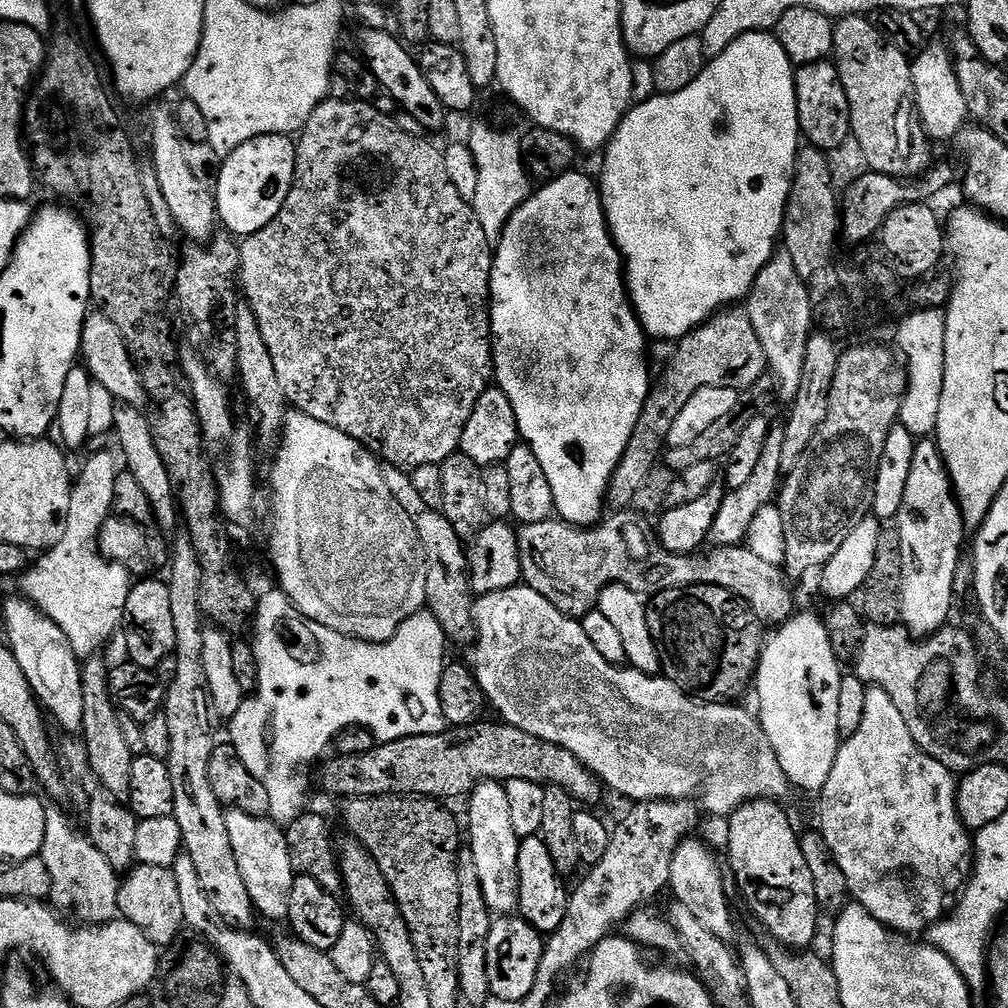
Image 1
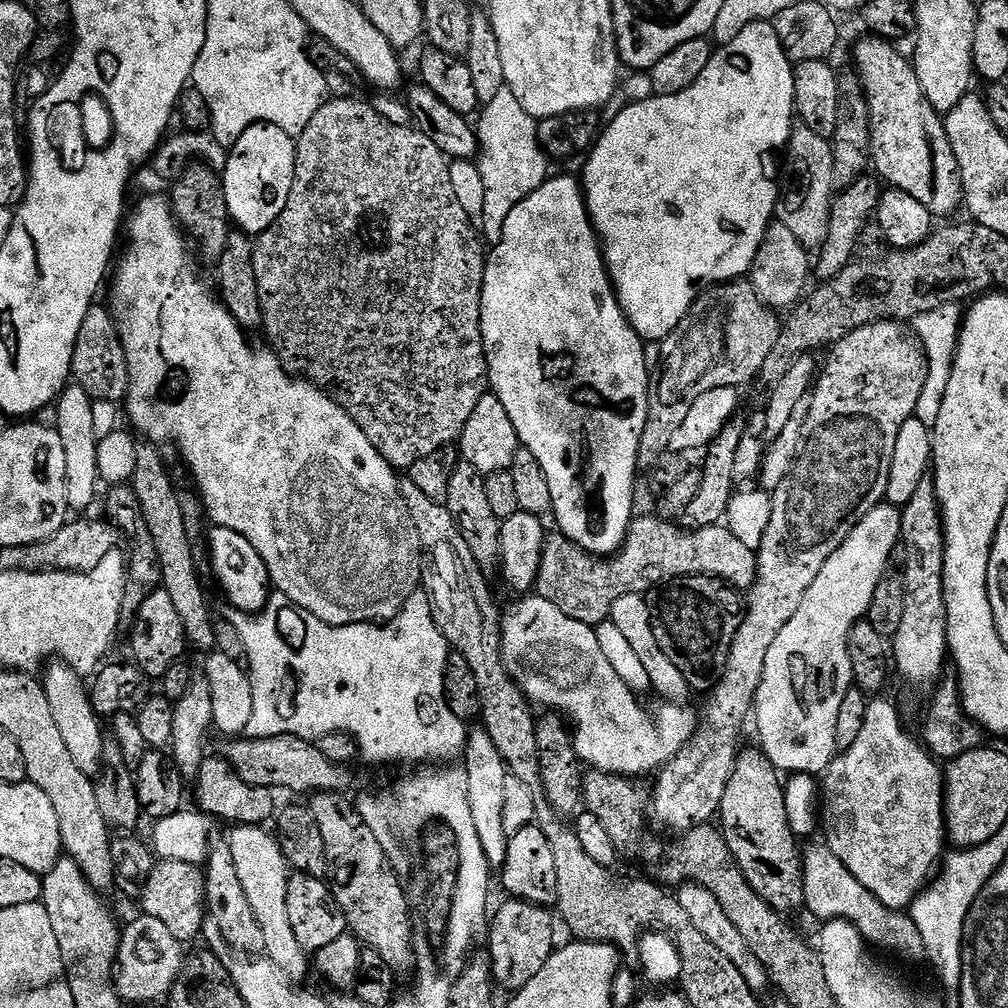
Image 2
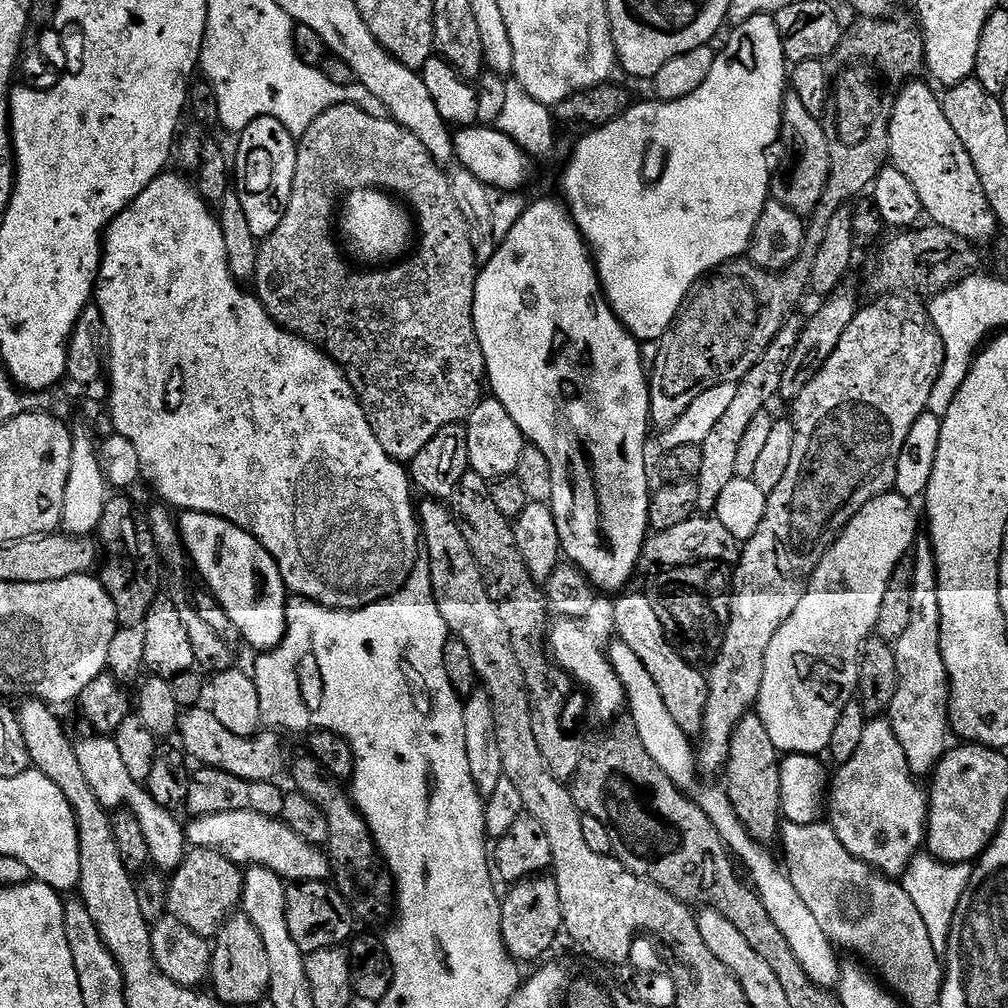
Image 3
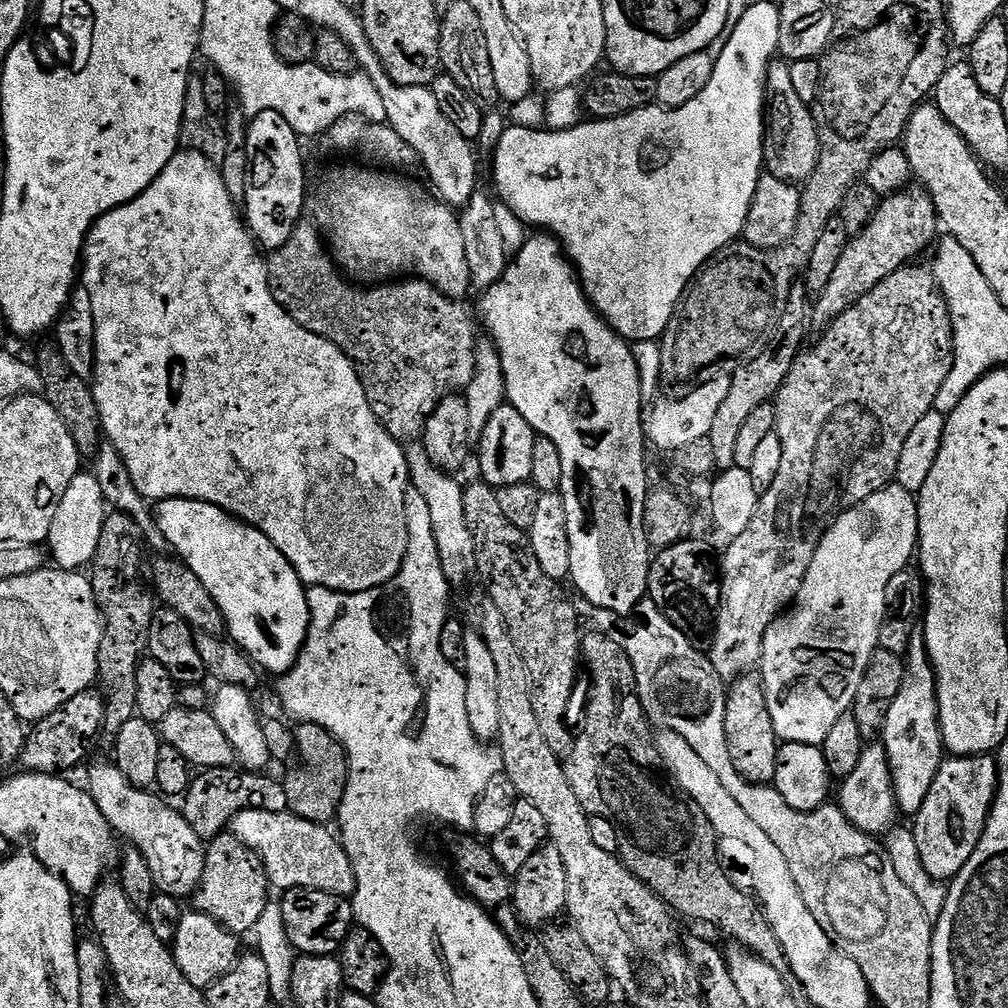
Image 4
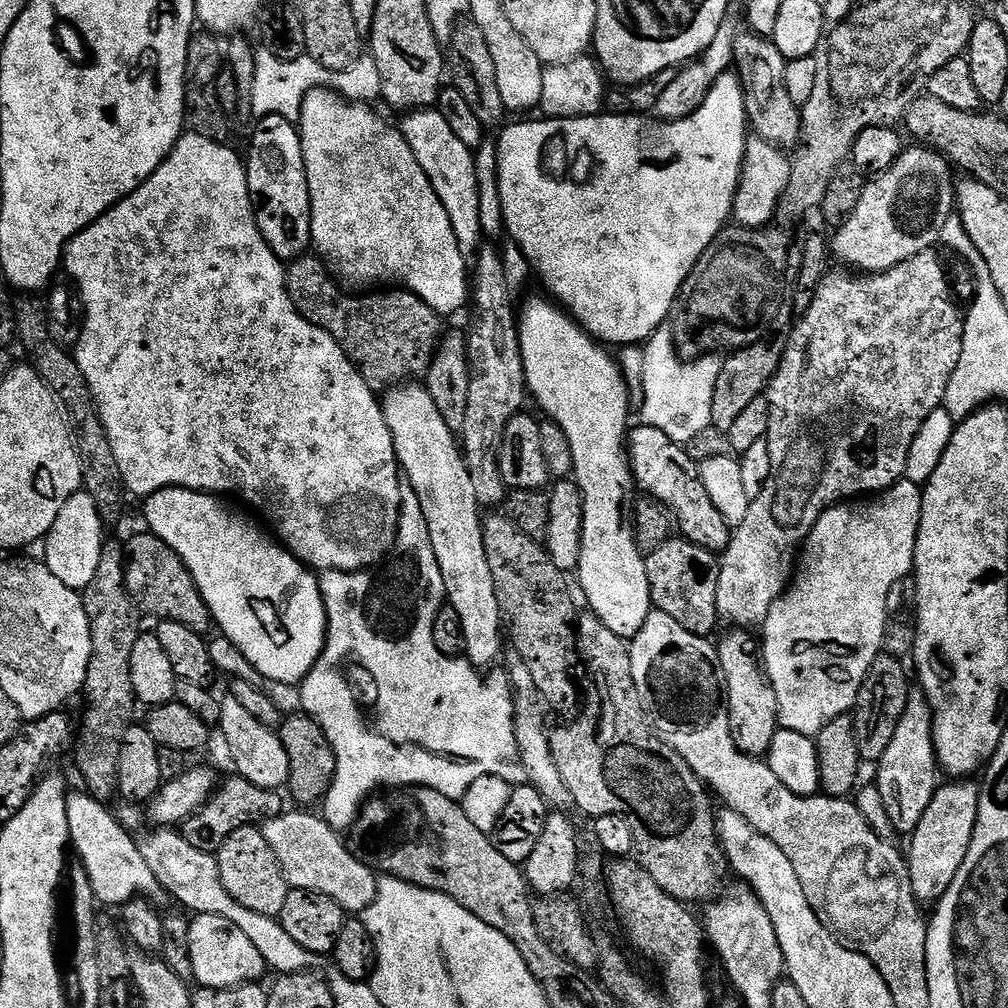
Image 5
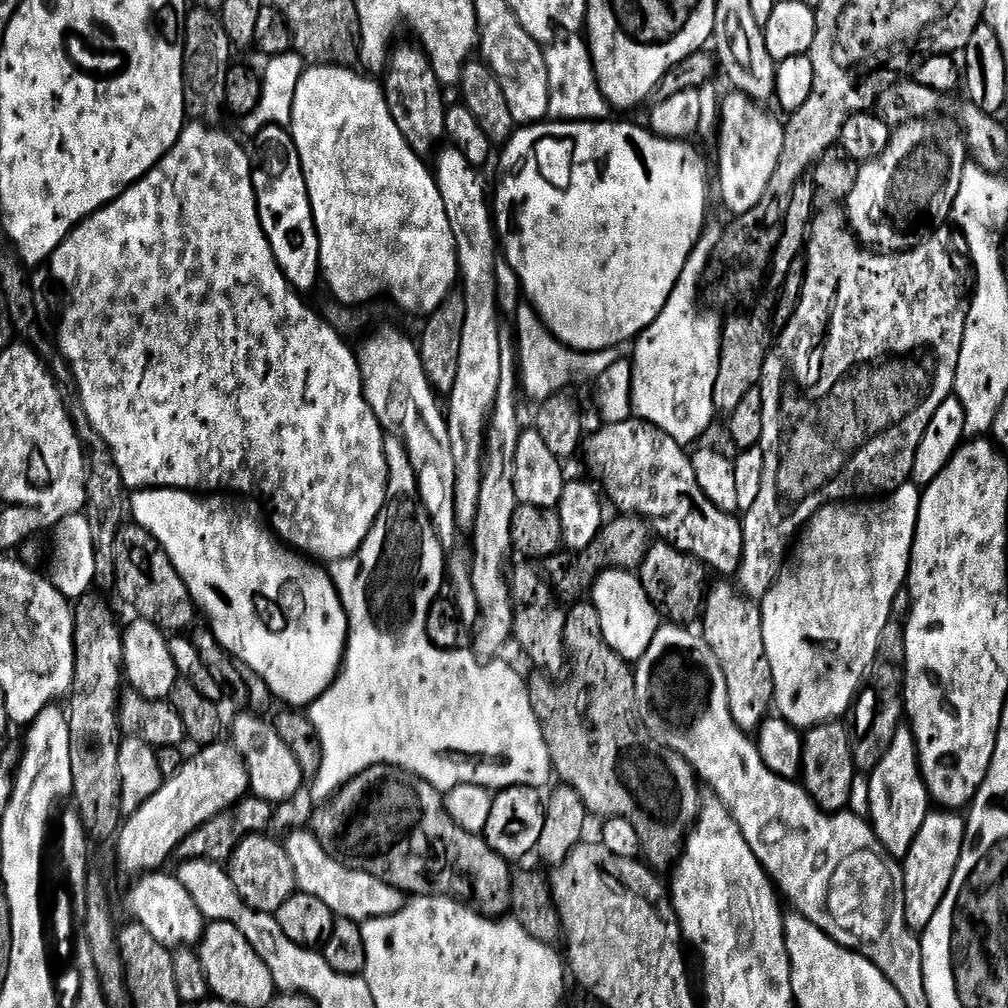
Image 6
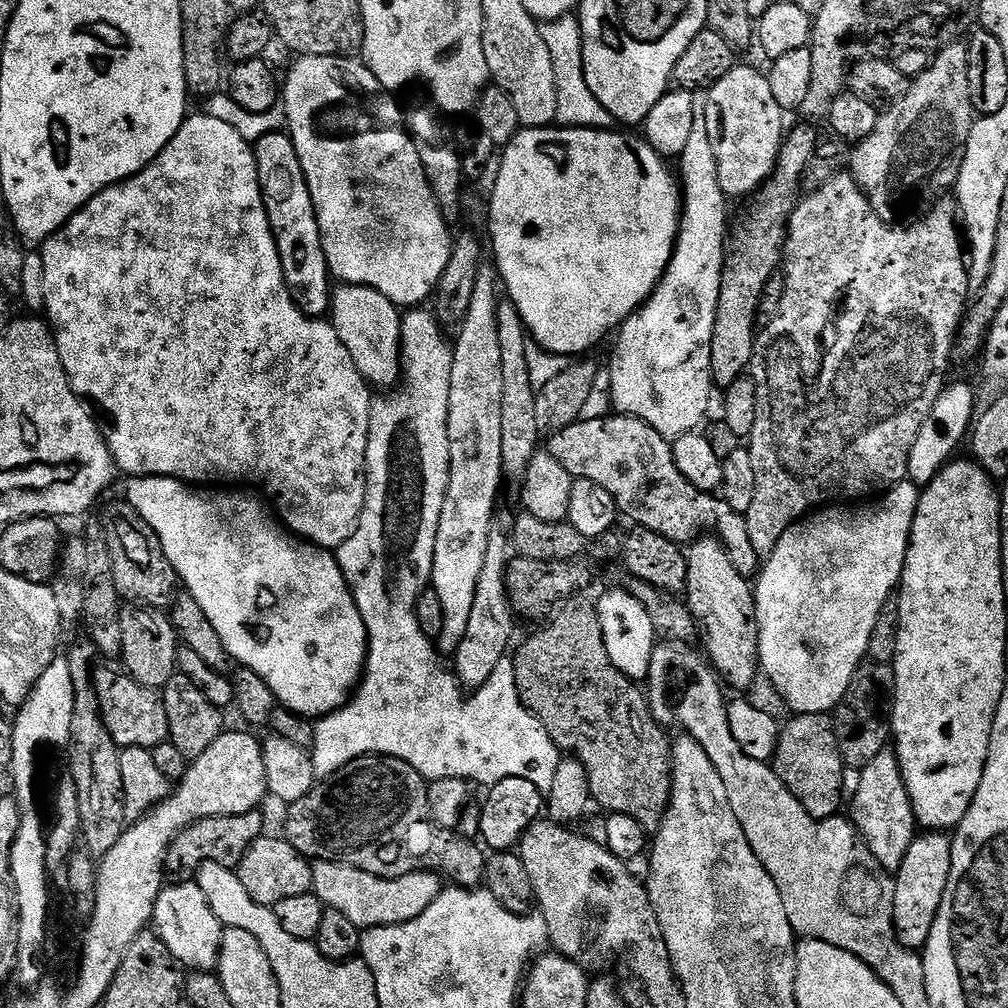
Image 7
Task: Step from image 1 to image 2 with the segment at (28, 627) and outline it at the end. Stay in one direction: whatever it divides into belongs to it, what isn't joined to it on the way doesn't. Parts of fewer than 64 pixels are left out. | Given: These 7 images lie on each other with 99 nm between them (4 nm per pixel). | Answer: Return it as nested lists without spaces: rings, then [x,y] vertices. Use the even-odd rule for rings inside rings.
[[[63,662],[49,663],[43,672],[42,683],[46,690],[46,699],[50,702],[54,722],[62,733],[62,738],[65,740],[67,748],[70,749],[70,754],[74,757],[74,763],[78,765],[78,770],[95,777],[104,763],[106,734],[100,730],[102,720],[92,705],[89,685],[86,683],[85,677],[79,676],[69,664]]]

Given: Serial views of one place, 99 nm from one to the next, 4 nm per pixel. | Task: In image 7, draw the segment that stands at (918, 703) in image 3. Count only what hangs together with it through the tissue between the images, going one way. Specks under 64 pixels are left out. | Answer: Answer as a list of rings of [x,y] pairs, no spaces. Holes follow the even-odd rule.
[[[885,750],[863,769],[858,794],[851,797],[852,813],[850,819],[856,825],[857,833],[865,846],[878,858],[883,868],[895,870],[902,866],[906,850],[910,850],[918,832],[916,816],[906,790],[906,782],[900,773],[900,760],[895,751]]]

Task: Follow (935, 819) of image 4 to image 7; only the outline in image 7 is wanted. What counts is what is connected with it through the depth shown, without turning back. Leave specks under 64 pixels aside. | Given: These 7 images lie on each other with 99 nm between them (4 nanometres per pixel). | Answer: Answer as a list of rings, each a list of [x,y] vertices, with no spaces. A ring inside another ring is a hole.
[[[928,830],[913,839],[906,858],[902,858],[902,866],[894,872],[894,930],[902,946],[920,950],[927,944],[946,894],[951,869],[952,841],[943,831]]]

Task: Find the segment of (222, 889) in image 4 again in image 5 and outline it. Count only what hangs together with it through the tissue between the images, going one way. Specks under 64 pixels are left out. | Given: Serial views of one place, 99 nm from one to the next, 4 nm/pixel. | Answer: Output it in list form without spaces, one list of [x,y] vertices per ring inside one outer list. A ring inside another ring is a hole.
[[[249,826],[234,830],[230,838],[218,850],[220,873],[226,890],[250,912],[269,918],[279,917],[282,906],[286,906],[286,898],[290,891],[288,880],[276,857],[276,851],[266,842],[263,831],[259,827]]]

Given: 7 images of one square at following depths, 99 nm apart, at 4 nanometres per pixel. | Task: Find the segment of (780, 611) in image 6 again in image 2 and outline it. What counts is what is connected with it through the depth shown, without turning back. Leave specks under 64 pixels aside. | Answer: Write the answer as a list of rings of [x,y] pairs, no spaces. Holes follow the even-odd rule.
[[[885,502],[878,505],[874,510],[870,510],[870,514],[866,514],[866,518],[862,518],[862,522],[858,522],[858,526],[854,526],[854,530],[850,530],[850,538],[846,538],[846,542],[842,542],[842,546],[838,546],[838,550],[834,550],[834,554],[830,554],[830,558],[822,566],[822,570],[818,570],[818,578],[814,578],[810,590],[806,590],[806,598],[802,598],[802,606],[798,606],[798,610],[794,613],[794,618],[790,618],[790,622],[786,622],[786,626],[782,626],[782,634],[778,634],[778,638],[774,638],[774,646],[770,646],[770,650],[766,654],[766,670],[762,674],[762,682],[756,695],[754,720],[756,716],[756,732],[760,735],[761,744],[759,744],[759,747],[764,755],[768,757],[768,761],[774,765],[776,771],[781,774],[805,772],[808,776],[819,777],[830,767],[832,761],[838,755],[836,746],[838,710],[842,706],[842,698],[846,698],[846,694],[854,686],[852,663],[848,653],[848,635],[854,625],[867,617],[870,610],[870,602],[874,598],[874,590],[878,590],[880,581],[884,579],[889,571],[888,559],[891,558],[892,551],[895,548],[897,551],[898,545],[902,540],[900,535],[900,514],[901,509],[897,505]]]

